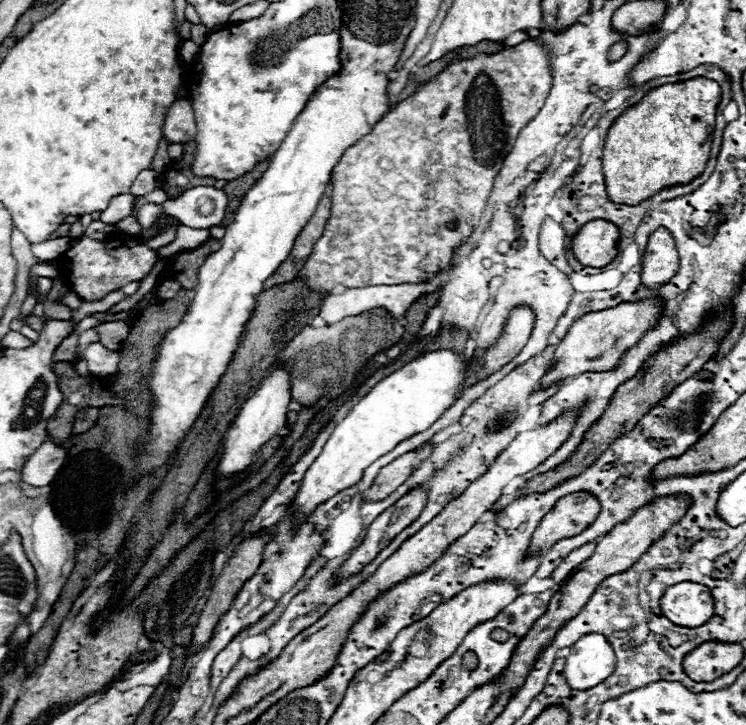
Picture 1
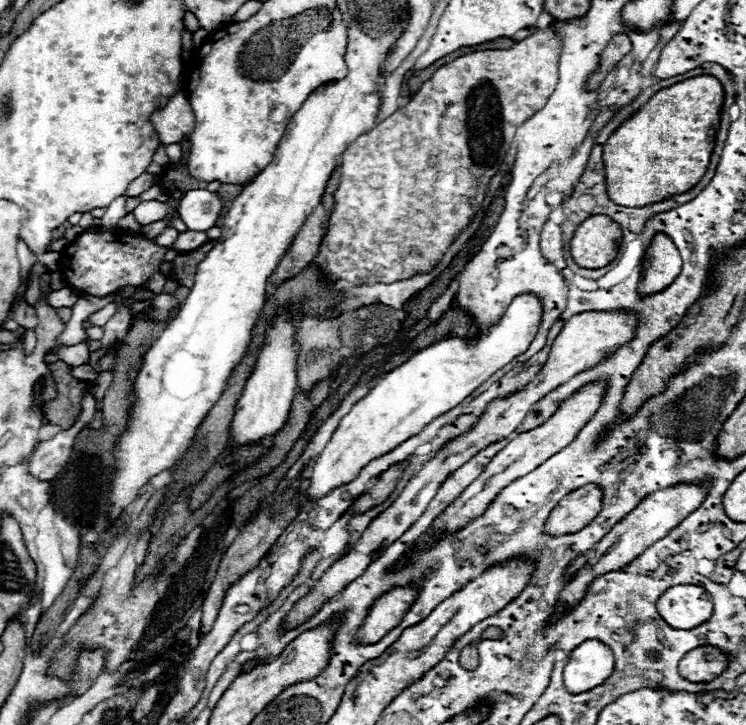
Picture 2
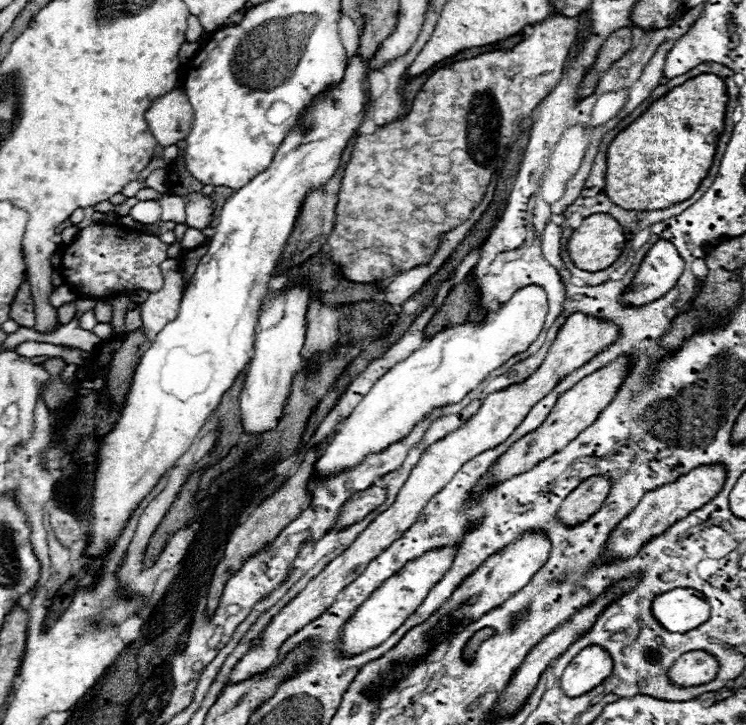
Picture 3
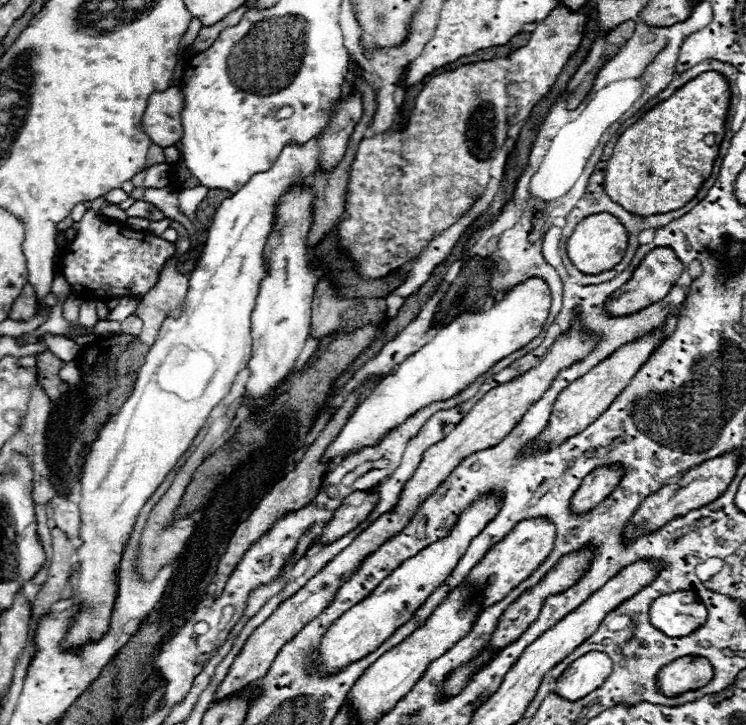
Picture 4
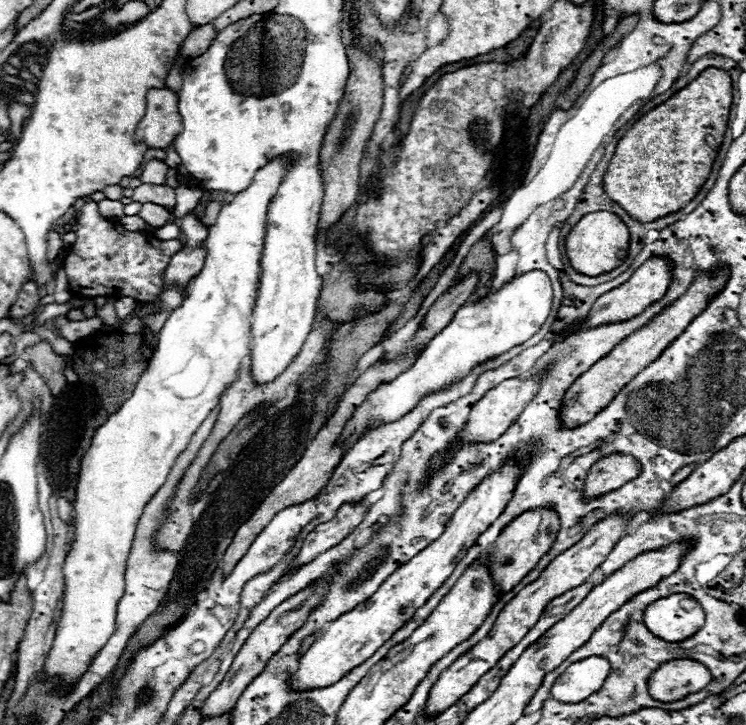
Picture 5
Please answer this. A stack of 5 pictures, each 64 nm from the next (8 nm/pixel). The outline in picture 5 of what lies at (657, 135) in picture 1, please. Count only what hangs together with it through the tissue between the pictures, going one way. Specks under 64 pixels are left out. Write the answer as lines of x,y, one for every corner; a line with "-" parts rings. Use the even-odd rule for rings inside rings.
714,66
700,72
686,88
646,112
620,138
604,174
604,192
638,222
654,222
684,208
710,176
728,128
730,106
730,74

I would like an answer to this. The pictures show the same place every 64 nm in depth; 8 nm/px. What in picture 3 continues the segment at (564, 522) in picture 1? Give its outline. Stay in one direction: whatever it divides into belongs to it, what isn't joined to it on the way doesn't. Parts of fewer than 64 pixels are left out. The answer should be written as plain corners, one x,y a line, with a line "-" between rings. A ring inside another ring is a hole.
608,476
586,478
574,492
570,492
570,496
566,496
558,516
562,516
562,520
566,520
570,526
588,520
600,508
602,500
606,500
610,488
612,480

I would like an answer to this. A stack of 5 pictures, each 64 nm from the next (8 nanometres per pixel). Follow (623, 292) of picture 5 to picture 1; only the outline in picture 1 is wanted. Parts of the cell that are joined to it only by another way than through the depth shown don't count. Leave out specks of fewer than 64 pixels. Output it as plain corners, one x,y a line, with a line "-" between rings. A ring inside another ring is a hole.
666,228
654,230
642,258
642,284
650,290
652,286
664,286
678,272
678,266
680,258
672,234

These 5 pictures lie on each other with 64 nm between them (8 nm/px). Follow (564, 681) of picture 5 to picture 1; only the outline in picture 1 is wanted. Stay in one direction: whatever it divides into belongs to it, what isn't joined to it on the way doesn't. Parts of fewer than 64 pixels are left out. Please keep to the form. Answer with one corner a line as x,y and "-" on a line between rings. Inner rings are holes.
598,634
582,636
566,658
564,676
572,690
590,690
614,672
616,656
608,640

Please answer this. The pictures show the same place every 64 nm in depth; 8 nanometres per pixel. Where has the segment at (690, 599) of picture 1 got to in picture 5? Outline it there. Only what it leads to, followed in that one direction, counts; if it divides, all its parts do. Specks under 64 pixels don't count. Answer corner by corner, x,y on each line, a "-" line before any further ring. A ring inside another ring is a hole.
674,594
650,604
644,612
644,624
664,642
682,642
702,628
704,612
700,606
684,610

